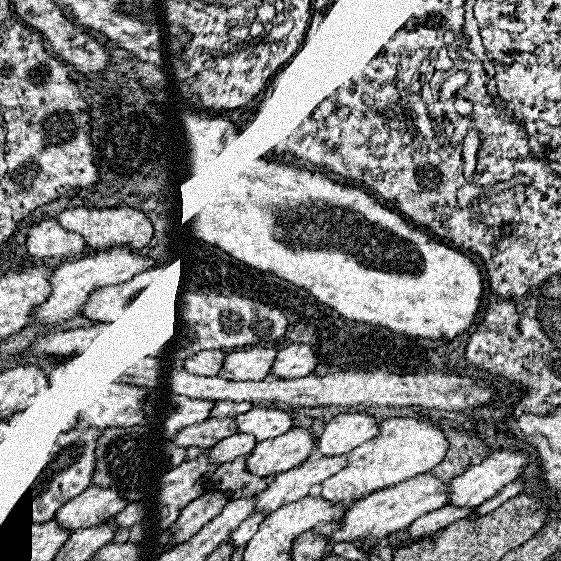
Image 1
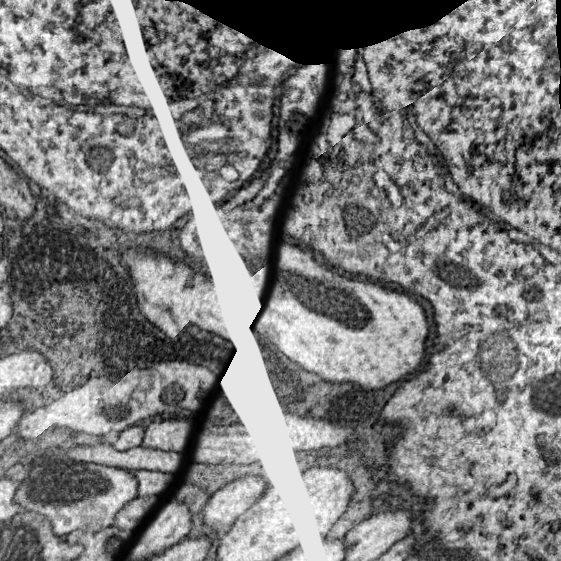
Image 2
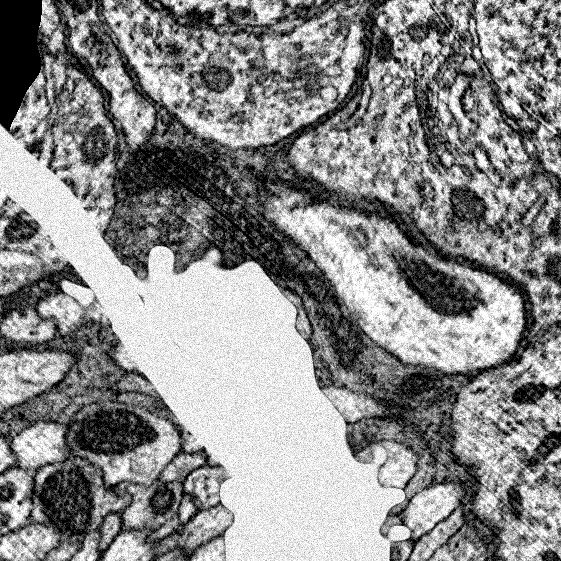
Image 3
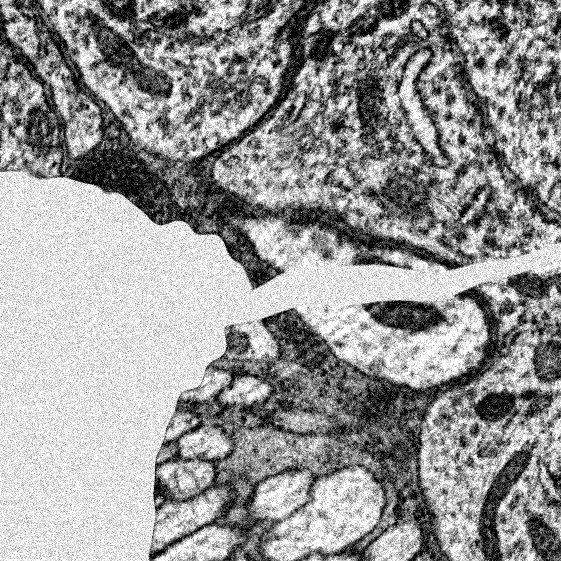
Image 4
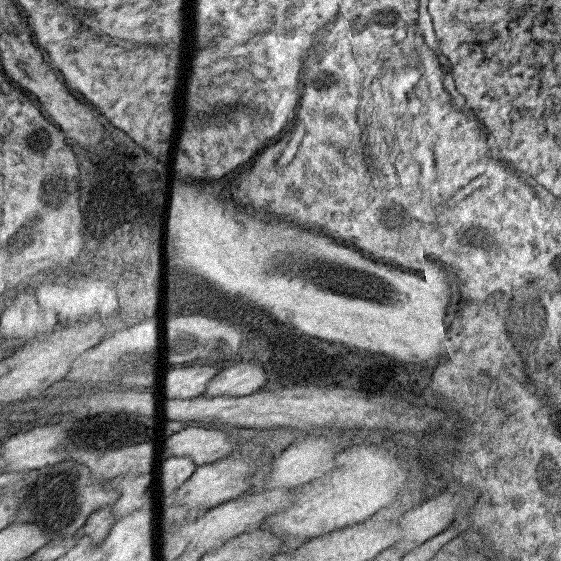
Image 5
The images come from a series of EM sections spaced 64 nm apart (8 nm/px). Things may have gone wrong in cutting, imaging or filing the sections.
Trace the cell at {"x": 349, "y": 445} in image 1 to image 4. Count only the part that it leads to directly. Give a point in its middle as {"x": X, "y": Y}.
{"x": 276, "y": 499}

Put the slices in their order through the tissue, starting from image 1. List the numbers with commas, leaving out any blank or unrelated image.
1, 5, 2, 3, 4

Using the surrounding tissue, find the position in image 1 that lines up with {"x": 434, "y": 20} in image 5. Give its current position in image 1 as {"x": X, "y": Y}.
{"x": 479, "y": 27}

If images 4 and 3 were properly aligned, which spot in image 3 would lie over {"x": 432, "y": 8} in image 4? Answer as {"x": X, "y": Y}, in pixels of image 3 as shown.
{"x": 467, "y": 30}

